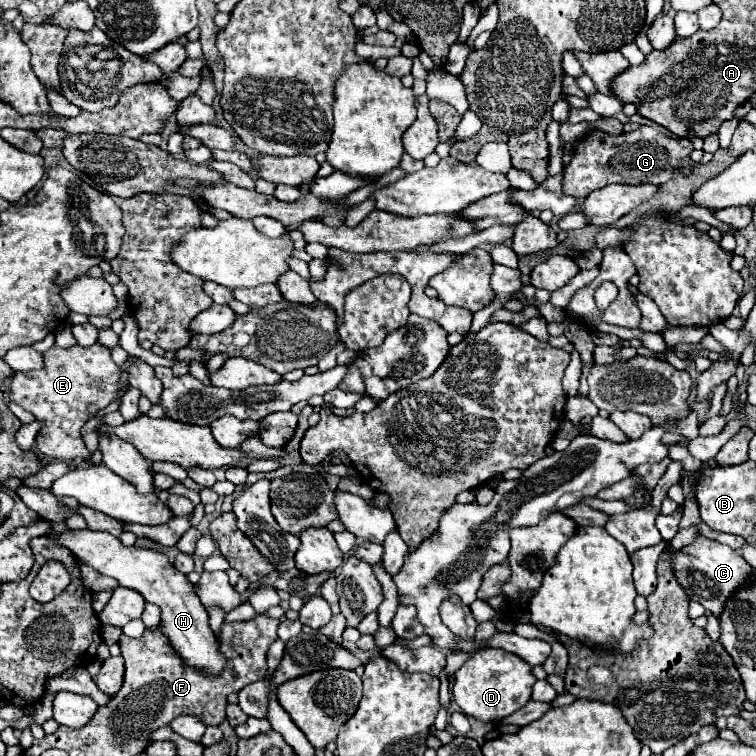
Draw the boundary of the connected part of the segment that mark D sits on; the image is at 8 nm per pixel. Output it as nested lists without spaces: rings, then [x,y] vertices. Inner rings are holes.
[[[484,648],[474,652],[474,656],[466,660],[456,672],[452,696],[466,716],[474,716],[476,720],[488,724],[520,710],[530,700],[534,682],[536,678],[532,674],[532,666],[526,664],[520,656],[496,648]]]

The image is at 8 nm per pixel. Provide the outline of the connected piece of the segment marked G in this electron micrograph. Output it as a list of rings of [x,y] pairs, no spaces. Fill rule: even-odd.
[[[640,126],[632,134],[606,136],[598,130],[590,130],[576,142],[572,162],[564,170],[562,190],[574,198],[586,198],[592,190],[600,190],[608,184],[664,184],[672,178],[684,160],[692,152],[690,140],[670,138],[658,126]]]

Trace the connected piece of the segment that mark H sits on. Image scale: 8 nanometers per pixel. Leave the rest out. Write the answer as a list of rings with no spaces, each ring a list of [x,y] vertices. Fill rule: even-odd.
[[[68,530],[64,534],[52,534],[54,540],[64,544],[78,560],[96,568],[98,572],[118,580],[120,586],[136,590],[146,602],[160,606],[162,610],[162,632],[168,636],[174,650],[184,658],[188,666],[194,666],[206,674],[218,674],[224,668],[224,658],[216,646],[216,636],[208,626],[208,614],[202,602],[192,594],[192,584],[182,572],[178,572],[164,554],[144,550],[136,546],[122,546],[118,538],[104,532],[90,530]]]

